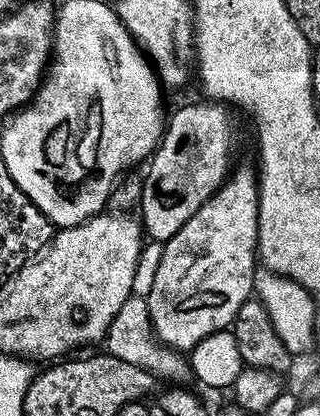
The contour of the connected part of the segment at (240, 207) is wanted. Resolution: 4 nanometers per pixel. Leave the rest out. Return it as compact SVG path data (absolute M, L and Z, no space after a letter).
M241 165L238 169L236 166L230 172L229 176L226 177L225 182L207 199L207 203L203 203L203 207L199 207L199 211L195 211L195 215L191 215L191 219L187 219L187 223L183 223L183 227L179 227L179 231L175 231L175 235L171 235L171 239L164 242L165 250L163 251L163 259L159 259L159 268L155 270L155 283L151 283L151 291L147 298L153 332L157 334L159 341L164 341L166 345L178 351L191 351L207 335L228 330L233 324L239 307L243 307L243 303L250 300L251 294L253 293L253 270L259 265L257 258L259 253L257 247L257 216L259 215L259 207L257 206L258 188L258 170L254 166L252 169L249 165Z

